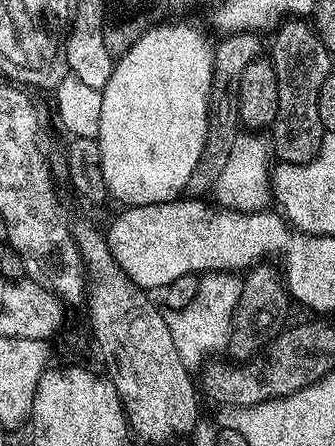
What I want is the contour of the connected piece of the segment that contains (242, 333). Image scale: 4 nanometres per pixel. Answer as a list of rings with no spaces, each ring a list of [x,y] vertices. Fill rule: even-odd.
[[[260,262],[243,277],[242,298],[232,319],[232,333],[228,339],[227,355],[236,362],[248,362],[268,347],[280,332],[283,332],[288,320],[290,293],[287,283],[279,271],[267,268],[267,263]],[[288,320],[288,321],[287,321]],[[253,355],[253,356],[252,356]]]

